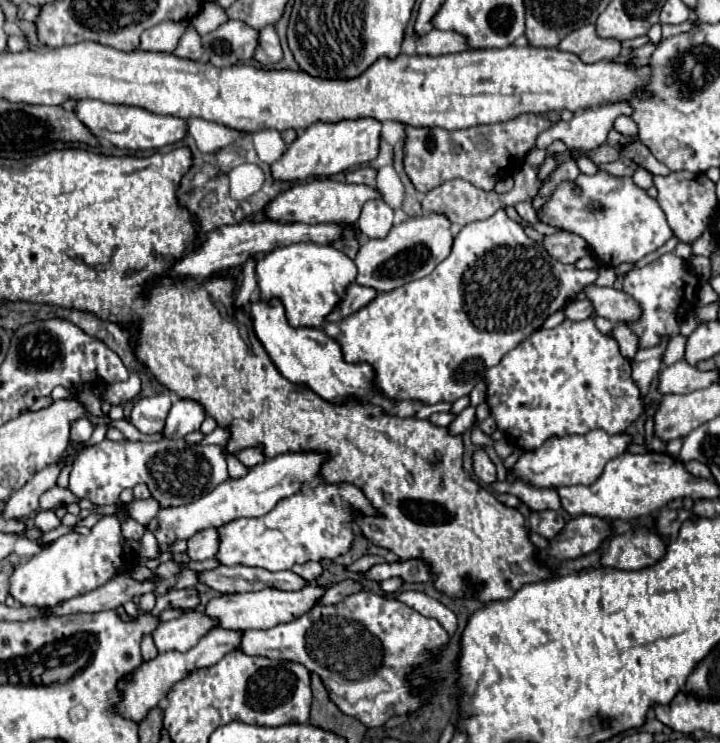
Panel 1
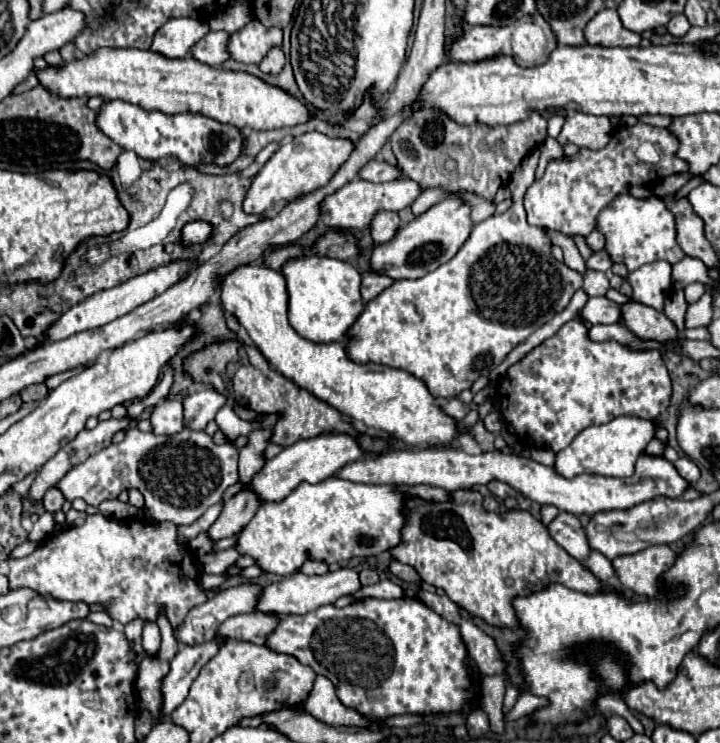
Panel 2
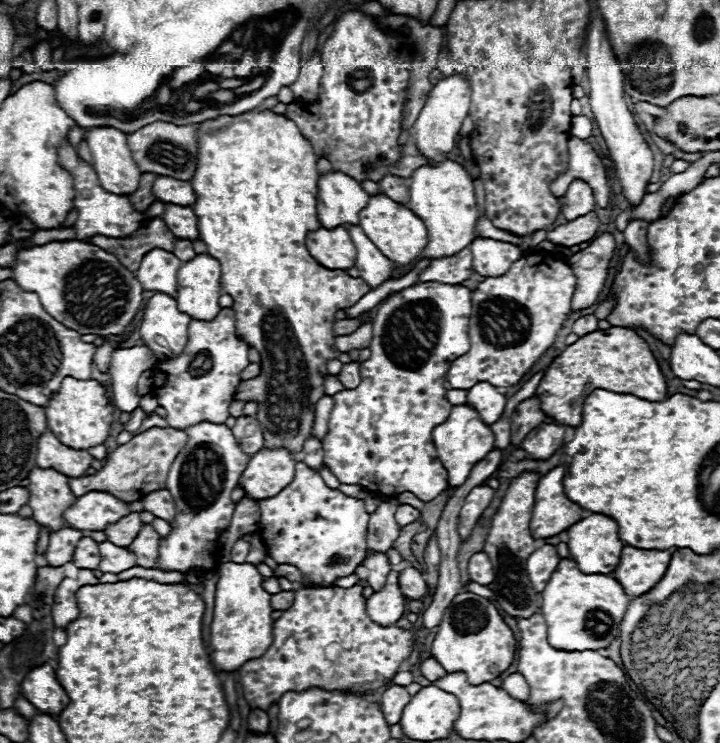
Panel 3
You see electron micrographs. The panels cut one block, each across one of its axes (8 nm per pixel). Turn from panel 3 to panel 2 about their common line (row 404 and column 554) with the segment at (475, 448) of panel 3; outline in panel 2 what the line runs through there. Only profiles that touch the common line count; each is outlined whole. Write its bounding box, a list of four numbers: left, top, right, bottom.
[554,416,654,478]

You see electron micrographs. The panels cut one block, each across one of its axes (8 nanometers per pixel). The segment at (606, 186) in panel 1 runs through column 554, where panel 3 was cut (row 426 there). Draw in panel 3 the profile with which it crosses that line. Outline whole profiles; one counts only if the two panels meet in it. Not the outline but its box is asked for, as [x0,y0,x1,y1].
[158,422,250,572]

